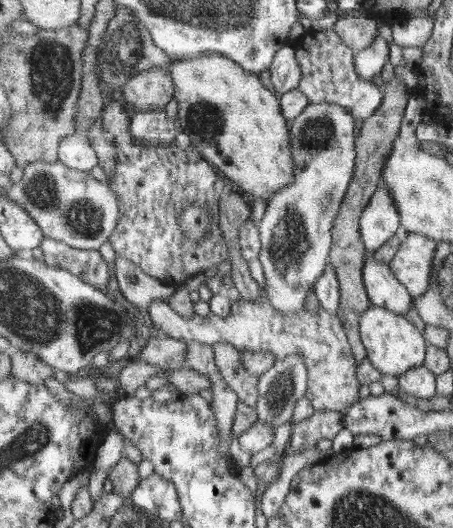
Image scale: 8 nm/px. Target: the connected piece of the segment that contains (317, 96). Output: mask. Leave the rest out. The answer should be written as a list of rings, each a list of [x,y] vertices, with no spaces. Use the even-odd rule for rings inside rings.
[[[333,27],[306,29],[299,39],[292,41],[292,46],[297,51],[297,60],[303,73],[298,88],[305,92],[311,104],[338,104],[348,109],[355,119],[363,121],[377,113],[377,109],[383,104],[384,88],[360,77],[355,66],[355,49],[344,43]]]

